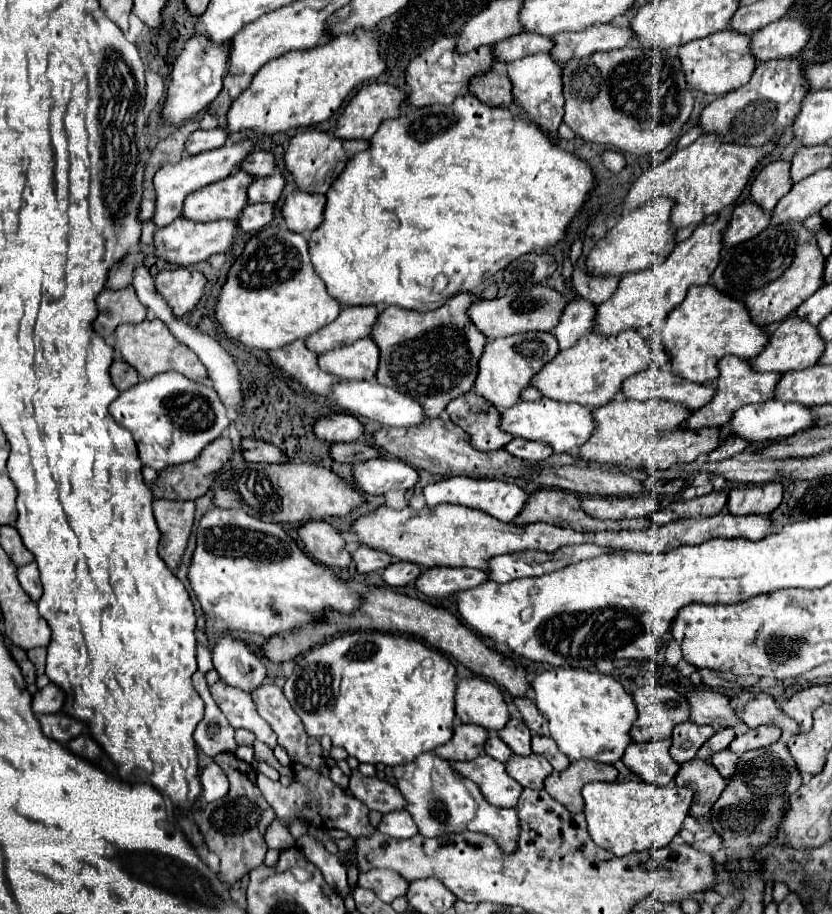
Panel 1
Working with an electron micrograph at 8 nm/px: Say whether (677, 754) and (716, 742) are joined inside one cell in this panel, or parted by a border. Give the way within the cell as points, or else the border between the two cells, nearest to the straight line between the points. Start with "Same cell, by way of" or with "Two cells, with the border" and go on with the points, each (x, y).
Two cells, with the border (697, 758), (700, 747), (712, 737), (715, 730)

